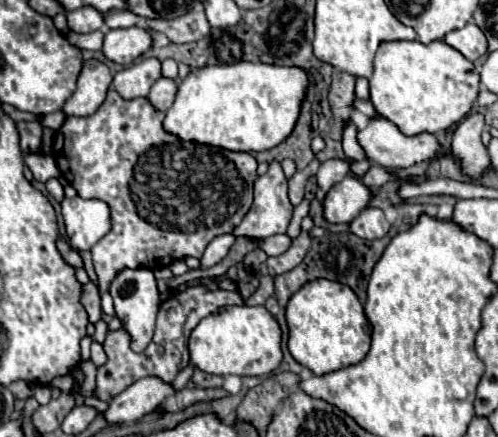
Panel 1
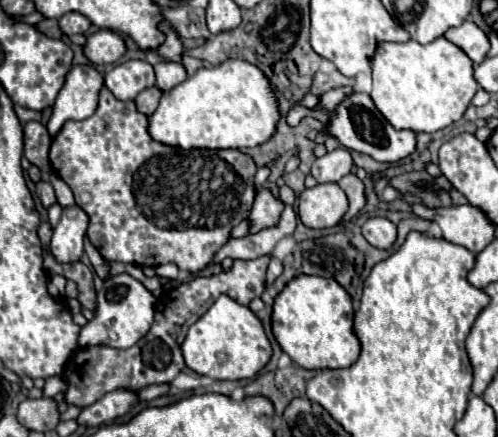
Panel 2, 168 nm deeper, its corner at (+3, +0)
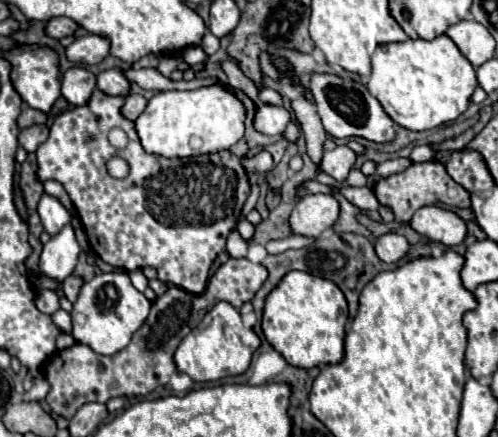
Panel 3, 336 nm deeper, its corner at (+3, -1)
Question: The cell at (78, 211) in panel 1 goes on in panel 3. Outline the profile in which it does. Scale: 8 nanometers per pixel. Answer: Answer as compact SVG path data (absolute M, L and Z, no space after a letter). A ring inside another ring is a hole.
M67 224L43 246L39 268L49 278L65 280L75 270L79 254L81 246L75 238L75 228Z

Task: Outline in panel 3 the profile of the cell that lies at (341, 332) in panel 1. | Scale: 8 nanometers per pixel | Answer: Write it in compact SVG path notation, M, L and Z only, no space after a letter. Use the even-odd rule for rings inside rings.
M289 272L265 300L263 334L267 342L297 368L339 364L345 356L347 300L335 282L307 272Z

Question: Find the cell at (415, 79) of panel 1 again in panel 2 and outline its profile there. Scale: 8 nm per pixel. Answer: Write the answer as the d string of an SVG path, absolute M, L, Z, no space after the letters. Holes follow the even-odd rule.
M437 37L435 41L421 45L417 41L407 43L379 43L373 59L373 91L371 99L375 107L383 113L383 117L395 127L395 129L409 129L415 133L435 133L439 129L449 127L451 123L459 121L469 107L475 91L479 89L475 77L473 77L473 61L467 59L467 55L455 47L445 37Z

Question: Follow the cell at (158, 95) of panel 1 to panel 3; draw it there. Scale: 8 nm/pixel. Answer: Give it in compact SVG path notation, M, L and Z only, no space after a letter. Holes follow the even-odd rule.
M129 94L125 98L125 106L121 108L121 112L129 120L137 120L141 116L141 112L145 110L145 106L147 106L147 98L145 96L141 96L141 94Z

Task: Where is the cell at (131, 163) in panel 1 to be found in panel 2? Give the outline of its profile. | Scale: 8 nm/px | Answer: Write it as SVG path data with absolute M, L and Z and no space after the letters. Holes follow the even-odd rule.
M107 87L101 89L97 111L91 117L63 123L59 133L53 137L49 161L57 175L71 187L77 205L87 211L87 235L95 249L109 261L131 263L137 267L175 263L179 271L185 273L205 269L213 261L215 253L231 239L231 229L249 217L255 199L253 175L257 167L249 155L237 149L185 153L161 145L147 133L147 115L141 115L133 101L115 99Z

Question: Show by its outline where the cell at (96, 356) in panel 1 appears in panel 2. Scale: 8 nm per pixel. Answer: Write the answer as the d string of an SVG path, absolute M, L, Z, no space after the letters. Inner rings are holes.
M115 275L103 281L103 287L97 291L93 319L81 327L79 345L107 345L115 349L129 349L133 347L151 327L155 317L155 303L157 299L131 275Z

